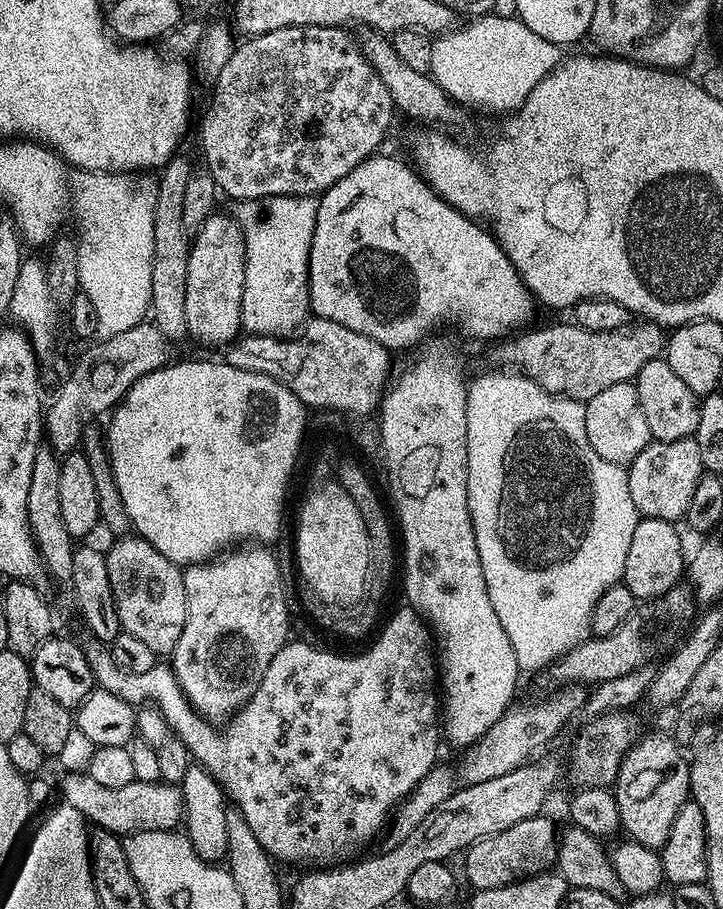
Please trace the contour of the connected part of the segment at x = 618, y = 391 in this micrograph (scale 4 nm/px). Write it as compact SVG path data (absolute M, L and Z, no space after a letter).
M635 383L609 386L606 390L601 390L600 393L594 394L594 398L586 401L584 409L586 438L590 438L590 446L594 446L594 450L598 450L598 454L606 462L627 466L653 441L650 426L646 426L646 417L642 415Z

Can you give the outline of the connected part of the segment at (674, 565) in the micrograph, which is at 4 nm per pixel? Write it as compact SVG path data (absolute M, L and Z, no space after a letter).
M637 519L634 538L630 538L630 551L626 554L626 570L622 581L637 601L658 598L681 583L686 572L686 552L684 556L684 544L680 541L680 532L676 527L671 520Z

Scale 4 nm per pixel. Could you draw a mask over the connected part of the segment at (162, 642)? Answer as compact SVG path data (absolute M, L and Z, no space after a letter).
M125 534L111 542L112 549L107 549L104 561L121 629L135 636L139 641L146 642L150 650L156 652L157 657L171 657L174 646L178 642L178 634L186 622L186 590L181 565L170 562L166 554L158 554L158 550L150 546L150 542L135 534Z

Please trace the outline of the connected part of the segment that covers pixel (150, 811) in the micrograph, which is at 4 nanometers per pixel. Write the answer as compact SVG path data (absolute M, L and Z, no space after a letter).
M64 772L62 778L64 778L64 781L58 784L58 788L59 791L60 788L64 791L63 803L69 804L74 810L78 810L78 814L82 814L89 825L95 826L97 824L95 826L97 829L112 832L118 837L125 838L142 834L143 831L171 832L179 829L185 819L184 796L175 784L165 784L163 782L151 784L136 779L130 786L122 786L122 790L110 790L107 786L94 782L94 778L90 778L86 772Z

